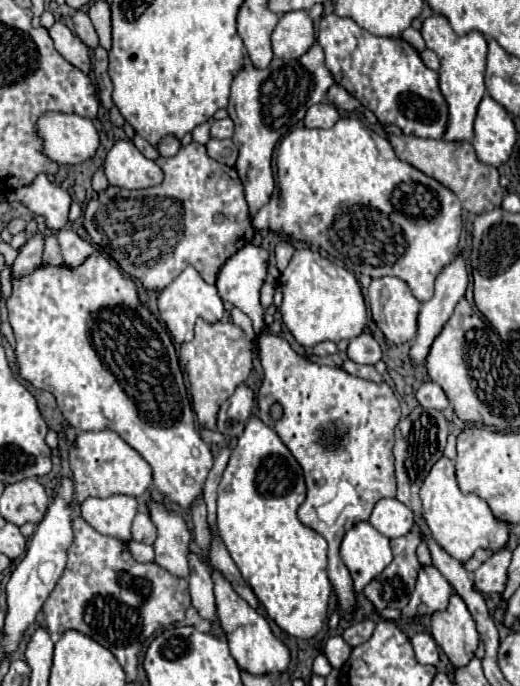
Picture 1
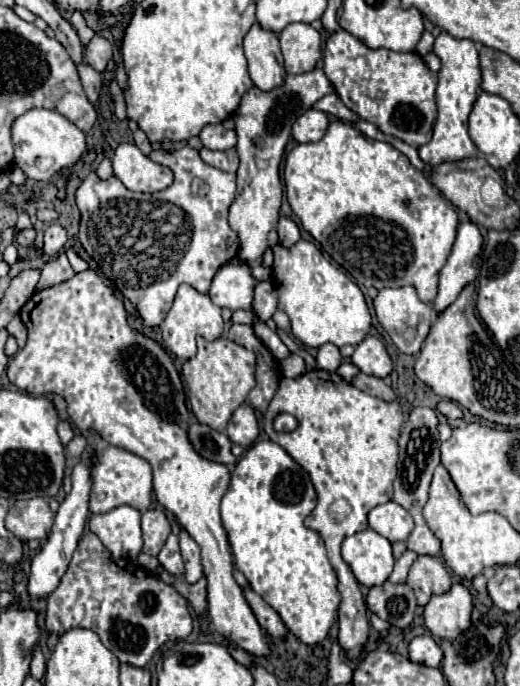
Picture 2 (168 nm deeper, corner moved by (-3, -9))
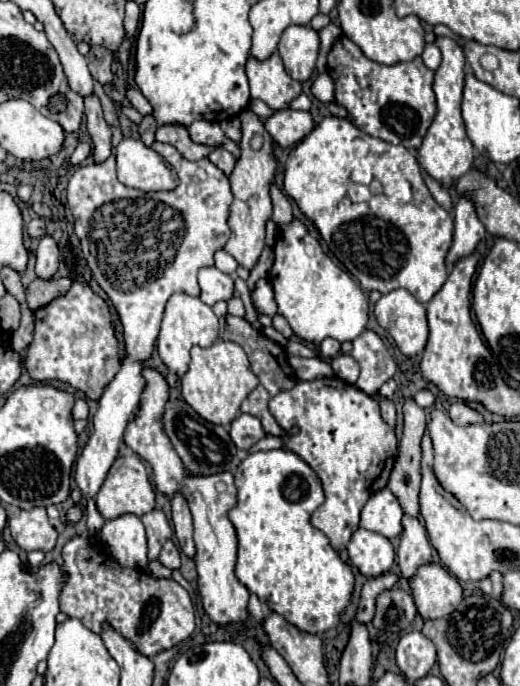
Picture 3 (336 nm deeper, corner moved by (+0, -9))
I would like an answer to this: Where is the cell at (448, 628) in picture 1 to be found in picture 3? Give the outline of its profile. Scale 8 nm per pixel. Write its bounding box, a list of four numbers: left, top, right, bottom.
[409,563,463,619]

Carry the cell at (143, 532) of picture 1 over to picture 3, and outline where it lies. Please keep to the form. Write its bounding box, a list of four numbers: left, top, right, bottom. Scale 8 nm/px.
[141,509,173,559]

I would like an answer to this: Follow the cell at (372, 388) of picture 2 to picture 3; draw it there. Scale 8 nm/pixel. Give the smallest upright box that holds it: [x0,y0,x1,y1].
[373,395,395,427]

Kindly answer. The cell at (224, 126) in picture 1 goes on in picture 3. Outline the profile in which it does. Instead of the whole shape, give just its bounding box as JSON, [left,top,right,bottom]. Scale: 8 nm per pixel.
[189,121,241,159]

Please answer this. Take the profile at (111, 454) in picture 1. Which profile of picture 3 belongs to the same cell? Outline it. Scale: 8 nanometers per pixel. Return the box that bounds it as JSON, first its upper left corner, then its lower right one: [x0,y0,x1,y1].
[97,443,155,519]

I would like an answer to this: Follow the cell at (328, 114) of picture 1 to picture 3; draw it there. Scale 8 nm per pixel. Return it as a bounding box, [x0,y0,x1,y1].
[263,109,313,147]

